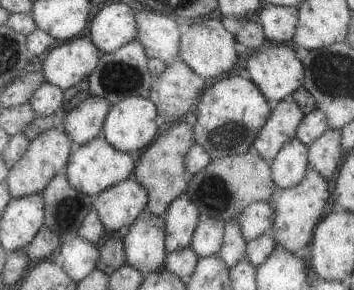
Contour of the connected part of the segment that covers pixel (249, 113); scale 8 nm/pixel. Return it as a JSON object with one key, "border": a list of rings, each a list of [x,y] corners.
{"border":[[[238,72],[228,73],[204,88],[195,101],[194,109],[194,144],[200,145],[212,160],[250,151],[256,133],[271,110],[256,85],[242,78]]]}

